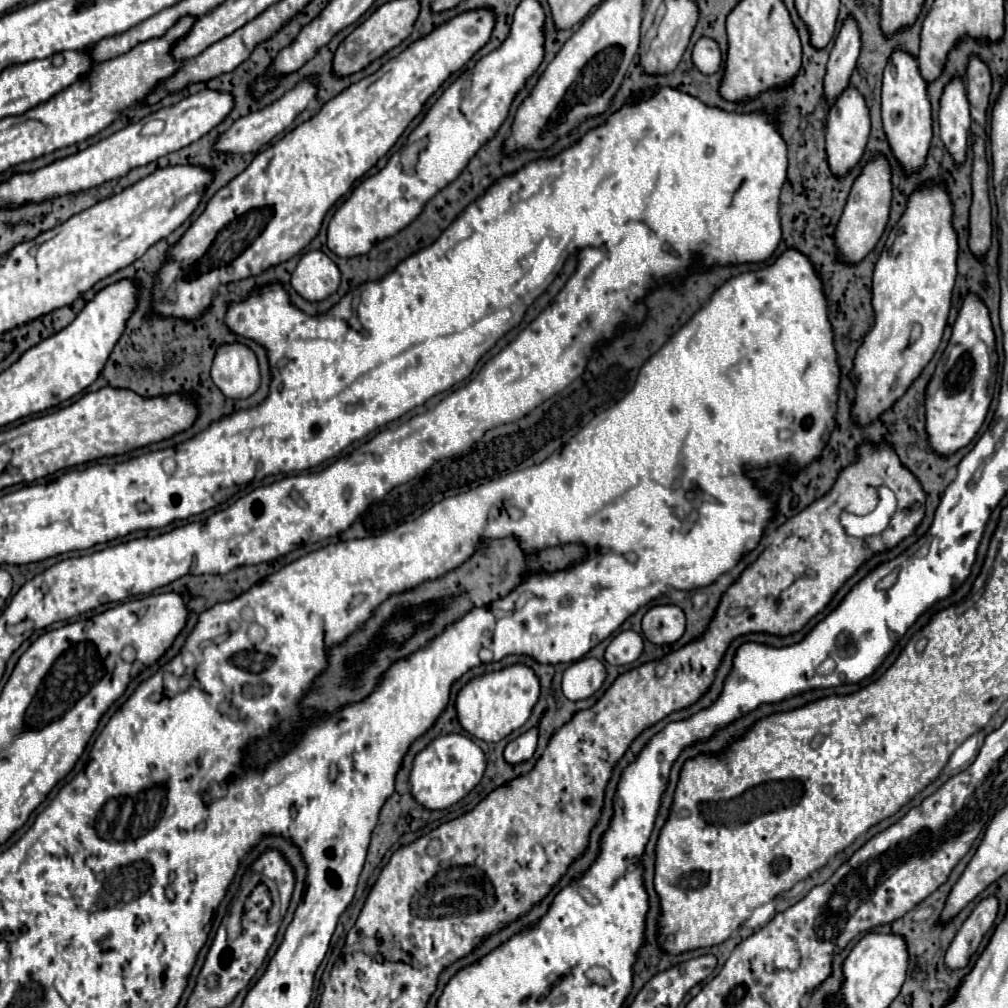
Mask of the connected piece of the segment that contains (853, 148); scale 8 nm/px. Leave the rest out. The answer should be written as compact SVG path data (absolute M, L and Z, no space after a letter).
M847 86L831 104L827 114L827 158L835 174L845 174L851 166L859 162L869 138L869 130L871 130L871 118L865 96L855 86Z

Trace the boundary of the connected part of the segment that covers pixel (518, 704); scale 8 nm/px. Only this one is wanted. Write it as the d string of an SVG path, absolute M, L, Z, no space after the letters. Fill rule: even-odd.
M511 664L497 672L487 672L471 678L455 698L455 710L459 724L475 738L485 742L499 742L513 730L521 728L541 694L539 676L525 664Z

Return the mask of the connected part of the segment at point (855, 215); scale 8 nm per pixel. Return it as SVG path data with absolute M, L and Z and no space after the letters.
M879 152L863 166L861 174L857 176L851 194L847 198L843 216L839 220L839 230L835 230L835 242L839 242L839 254L843 254L847 262L859 262L859 258L865 258L875 248L889 220L891 198L893 198L891 164L885 158L885 154Z

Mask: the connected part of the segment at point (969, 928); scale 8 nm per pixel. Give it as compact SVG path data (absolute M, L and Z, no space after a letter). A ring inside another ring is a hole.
M995 896L983 898L975 910L971 912L971 916L963 922L963 926L959 928L957 936L953 938L947 954L945 954L945 962L949 968L963 968L967 966L971 954L979 948L983 934L993 926L995 916L999 910L999 902Z

